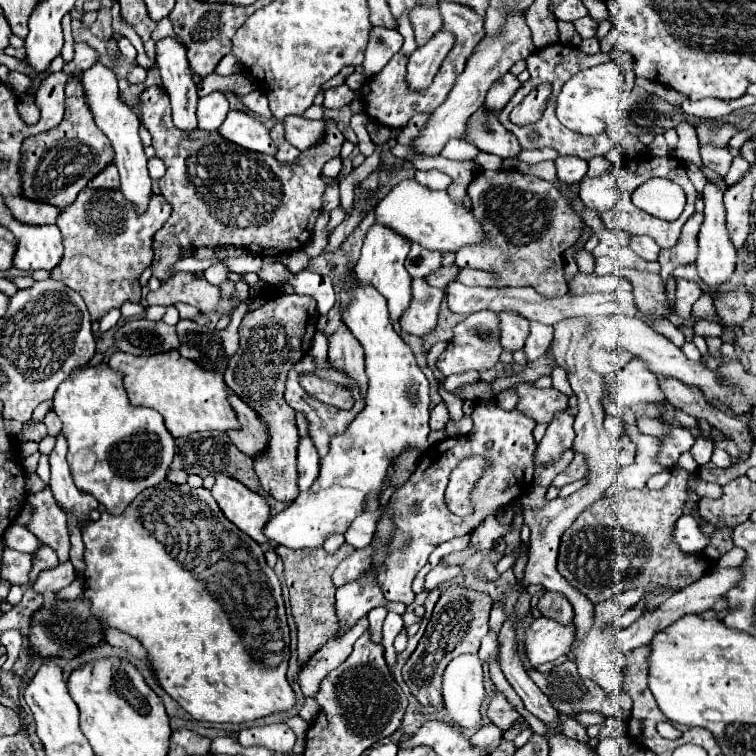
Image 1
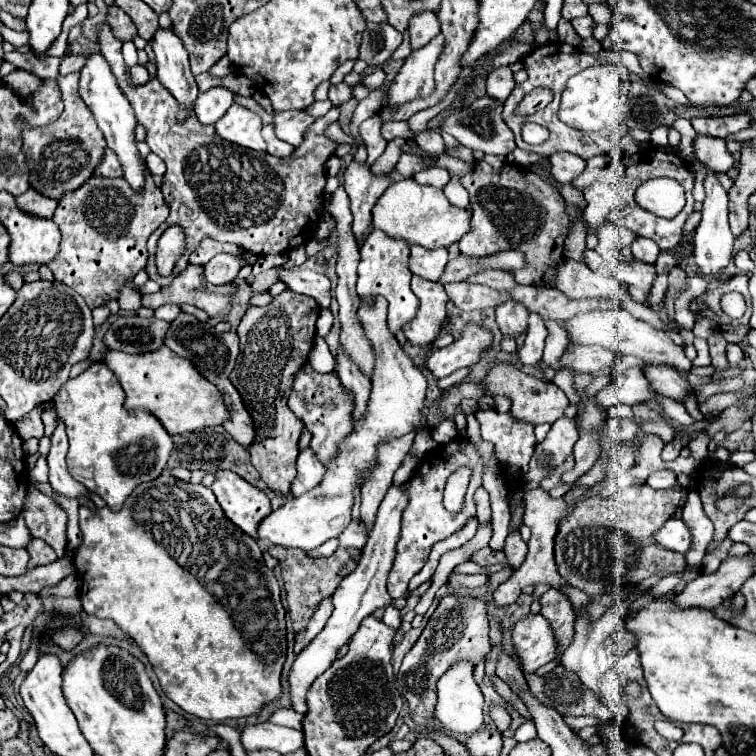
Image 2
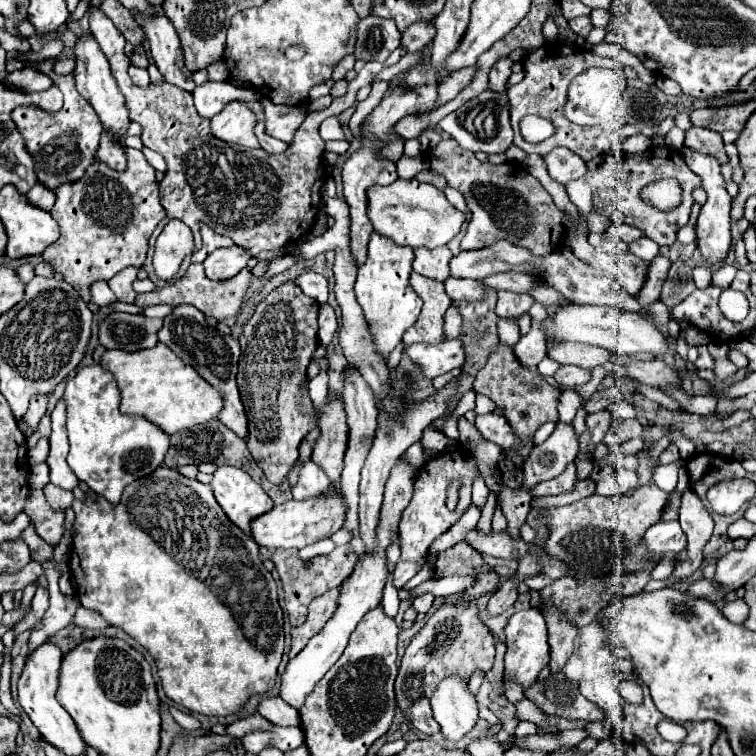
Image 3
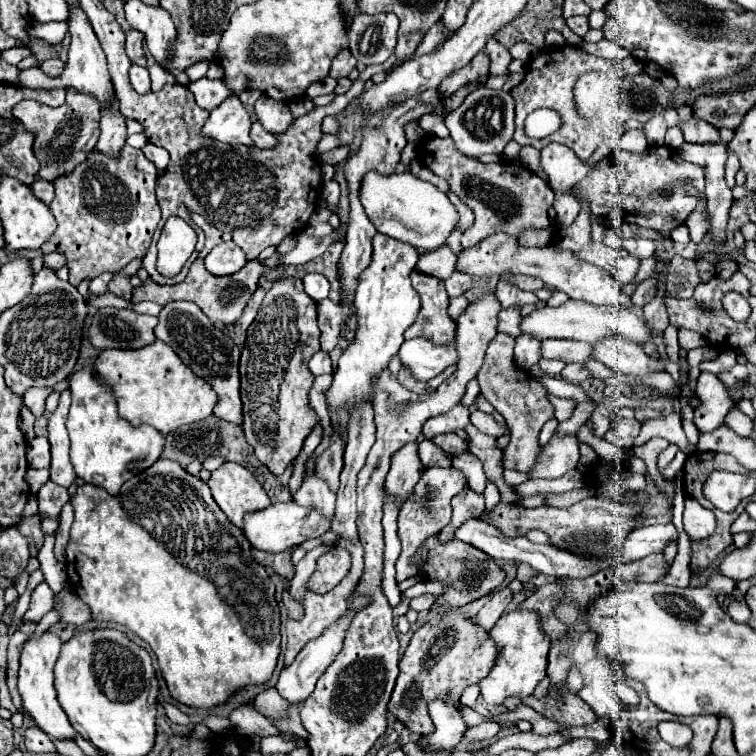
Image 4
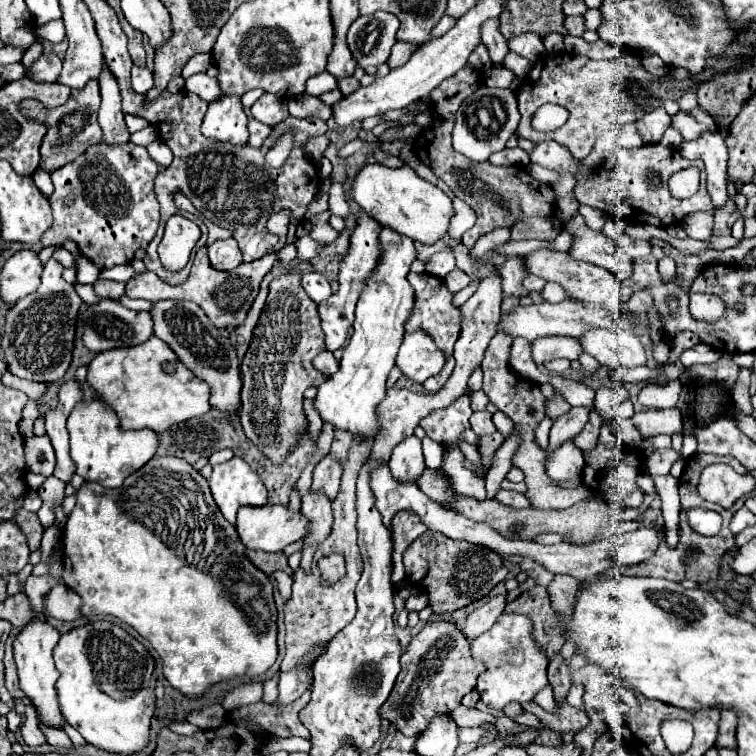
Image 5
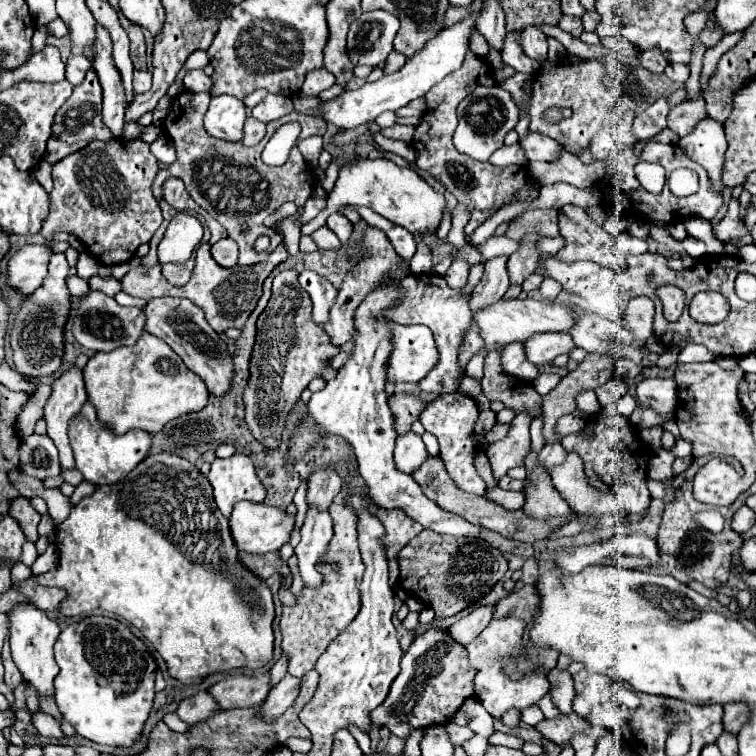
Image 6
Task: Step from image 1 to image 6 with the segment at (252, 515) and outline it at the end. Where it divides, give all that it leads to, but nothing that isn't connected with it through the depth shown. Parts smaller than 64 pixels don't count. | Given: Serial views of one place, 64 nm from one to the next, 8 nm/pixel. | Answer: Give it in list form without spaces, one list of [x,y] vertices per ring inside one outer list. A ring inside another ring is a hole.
[[[234,454],[226,460],[216,458],[208,482],[214,490],[214,502],[226,518],[230,518],[236,502],[262,502],[266,496],[266,488],[258,480],[250,458],[244,454]]]

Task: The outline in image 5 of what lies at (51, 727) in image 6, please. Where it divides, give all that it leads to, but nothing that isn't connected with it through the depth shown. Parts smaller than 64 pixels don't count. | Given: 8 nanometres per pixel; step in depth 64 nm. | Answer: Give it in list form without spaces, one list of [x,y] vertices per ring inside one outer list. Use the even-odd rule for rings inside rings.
[[[41,722],[39,723],[39,727],[46,736],[46,739],[49,744],[57,747],[57,748],[64,748],[64,749],[71,749],[73,748],[73,743],[67,736],[67,734],[60,729],[55,728],[48,728],[48,726],[44,726]]]

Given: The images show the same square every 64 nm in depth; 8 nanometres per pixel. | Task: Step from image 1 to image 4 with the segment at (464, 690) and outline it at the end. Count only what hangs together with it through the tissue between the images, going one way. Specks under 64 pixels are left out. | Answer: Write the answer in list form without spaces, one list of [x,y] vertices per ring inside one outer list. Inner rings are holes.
[[[440,696],[436,700],[432,700],[432,704],[428,704],[432,722],[436,726],[436,732],[430,736],[424,736],[420,740],[422,748],[432,748],[432,750],[446,750],[450,752],[460,738],[464,736],[468,724],[462,718],[462,706],[460,704],[452,704],[448,696]]]

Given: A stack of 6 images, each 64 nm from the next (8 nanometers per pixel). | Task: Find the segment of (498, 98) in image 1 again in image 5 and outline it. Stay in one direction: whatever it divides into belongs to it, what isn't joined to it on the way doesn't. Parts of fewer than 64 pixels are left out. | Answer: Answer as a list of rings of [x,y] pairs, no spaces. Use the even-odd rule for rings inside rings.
[[[488,20],[484,24],[484,34],[482,34],[482,44],[488,48],[492,66],[496,66],[496,68],[504,66],[504,56],[508,54],[508,42],[500,34],[498,24],[500,24],[500,20]]]

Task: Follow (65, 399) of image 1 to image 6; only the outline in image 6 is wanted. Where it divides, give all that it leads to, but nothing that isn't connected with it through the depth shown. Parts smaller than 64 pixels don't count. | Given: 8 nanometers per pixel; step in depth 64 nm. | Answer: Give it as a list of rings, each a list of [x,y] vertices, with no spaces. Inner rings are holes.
[[[86,402],[82,410],[70,420],[68,436],[74,450],[76,468],[82,472],[84,480],[92,484],[118,484],[124,480],[124,476],[128,476],[128,472],[132,472],[132,468],[136,468],[136,464],[148,456],[152,446],[152,436],[144,430],[128,430],[122,436],[114,434],[108,424],[98,420],[96,408],[90,402]]]

